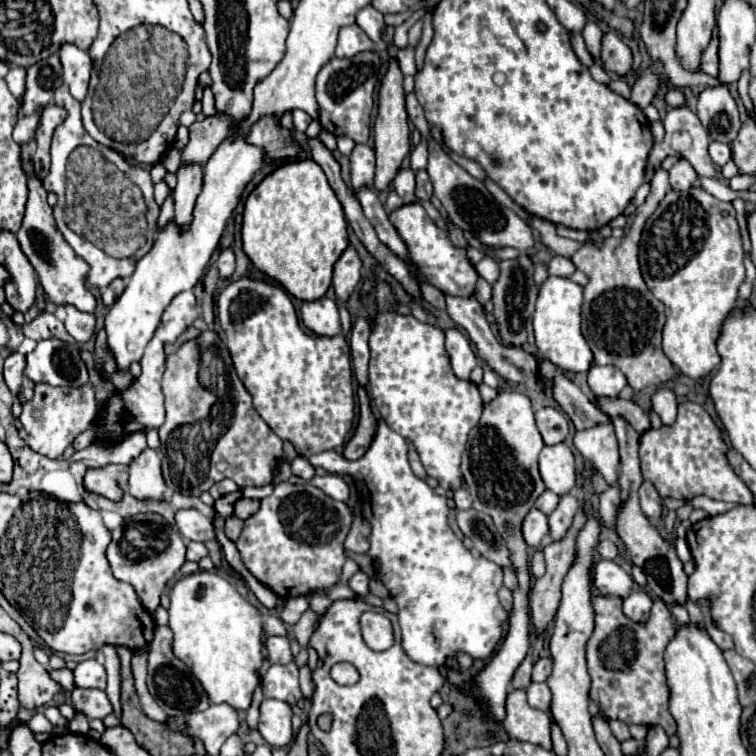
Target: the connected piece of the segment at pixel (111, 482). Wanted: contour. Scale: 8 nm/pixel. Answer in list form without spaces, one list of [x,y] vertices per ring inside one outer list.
[[[106,465],[98,469],[90,469],[84,477],[84,485],[88,491],[104,495],[112,501],[122,497],[120,483],[128,481],[128,465]]]

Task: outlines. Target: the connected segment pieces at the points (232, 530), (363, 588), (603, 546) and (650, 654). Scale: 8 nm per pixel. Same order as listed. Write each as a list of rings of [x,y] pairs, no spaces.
[[[232,515],[232,517],[226,521],[226,537],[232,539],[232,541],[236,541],[236,539],[240,537],[240,533],[242,533],[242,525],[244,525],[244,521],[240,521],[238,517]]]
[[[358,571],[352,579],[350,579],[350,589],[358,595],[358,597],[364,597],[364,595],[368,595],[370,593],[370,589],[368,589],[368,575],[366,573],[362,573],[362,571]]]
[[[600,541],[598,543],[598,553],[602,559],[614,559],[618,555],[618,549],[612,541]]]
[[[594,595],[592,597],[594,607],[594,633],[586,645],[586,657],[588,657],[588,673],[592,679],[590,685],[590,697],[598,705],[600,713],[606,719],[620,719],[624,723],[642,723],[642,725],[660,725],[666,735],[676,733],[676,721],[668,711],[668,679],[664,669],[664,649],[668,641],[672,641],[672,633],[676,633],[676,621],[670,613],[670,609],[662,601],[654,601],[650,617],[646,623],[634,623],[632,619],[624,617],[622,613],[622,599],[620,597],[608,597],[608,595]]]

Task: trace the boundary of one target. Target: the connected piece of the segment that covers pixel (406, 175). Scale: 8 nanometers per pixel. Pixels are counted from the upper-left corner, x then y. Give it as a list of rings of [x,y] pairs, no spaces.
[[[404,167],[404,169],[398,171],[398,175],[396,175],[392,187],[394,187],[394,191],[404,199],[404,203],[416,203],[416,201],[422,203],[422,201],[416,199],[416,195],[414,195],[416,175],[414,175],[414,171],[412,171],[410,167]]]

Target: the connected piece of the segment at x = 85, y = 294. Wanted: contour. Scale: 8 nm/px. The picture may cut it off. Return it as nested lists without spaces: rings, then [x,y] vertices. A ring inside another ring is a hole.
[[[22,145],[20,147],[20,159],[22,159],[22,169],[28,175],[28,203],[26,203],[26,215],[24,215],[24,223],[18,231],[18,241],[20,247],[24,251],[24,255],[30,259],[30,263],[34,265],[40,283],[48,295],[50,301],[54,301],[56,305],[74,305],[80,311],[92,313],[96,307],[96,299],[94,295],[88,291],[86,287],[86,273],[88,273],[88,265],[84,259],[76,257],[76,253],[72,251],[72,247],[64,241],[62,233],[58,231],[54,217],[52,217],[52,209],[46,203],[46,189],[42,185],[42,181],[36,177],[34,169],[32,169],[32,159],[30,159],[30,147]]]

